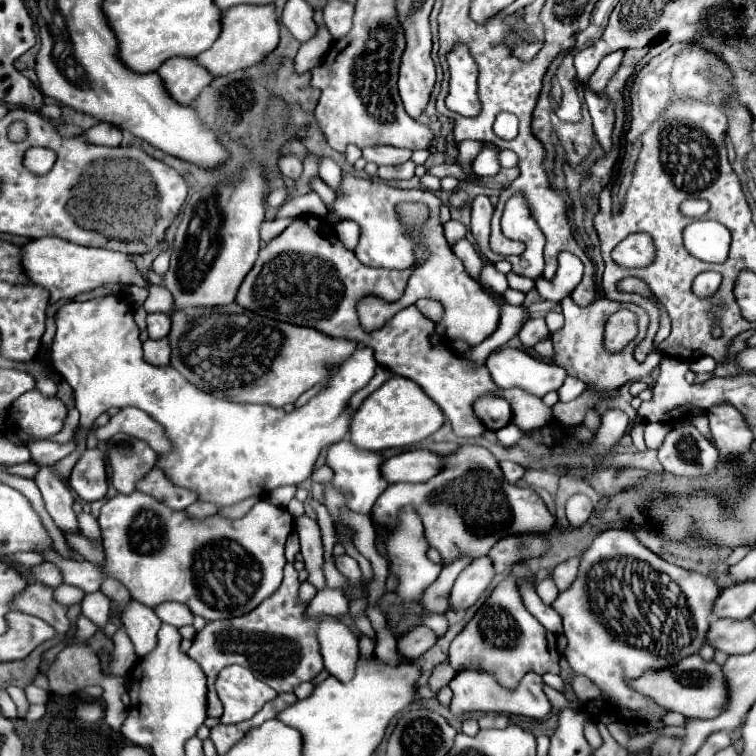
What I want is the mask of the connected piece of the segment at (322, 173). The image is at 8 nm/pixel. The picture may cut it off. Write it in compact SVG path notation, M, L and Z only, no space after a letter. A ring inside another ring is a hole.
M321 159L319 161L319 177L337 193L341 187L341 169L337 167L337 163L333 163L331 159Z

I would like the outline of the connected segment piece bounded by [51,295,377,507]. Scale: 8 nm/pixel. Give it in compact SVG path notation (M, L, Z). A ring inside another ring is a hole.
M115 295L65 303L57 311L57 333L51 347L51 363L71 385L77 409L81 413L81 425L85 429L91 429L93 421L107 409L115 407L115 403L117 409L137 407L145 411L165 427L165 435L169 435L169 441L173 443L173 451L169 451L169 455L157 457L157 467L161 467L161 471L165 471L165 475L169 475L177 487L189 487L189 491L197 491L201 503L215 503L217 507L229 507L249 497L261 497L261 489L265 495L277 487L301 485L305 479L309 479L321 449L341 441L347 435L351 421L347 401L355 391L371 381L377 367L373 349L359 347L341 365L339 373L333 377L333 381L329 381L329 387L321 389L307 405L293 409L291 413L269 405L231 403L193 387L179 371L173 371L173 367L149 365L143 359L139 327L133 321L131 305L127 299Z

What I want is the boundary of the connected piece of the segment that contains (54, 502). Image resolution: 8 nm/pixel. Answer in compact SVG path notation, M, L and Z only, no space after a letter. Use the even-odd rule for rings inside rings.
M41 467L35 475L35 483L41 489L45 509L49 511L51 519L63 533L79 533L77 515L73 513L71 505L75 501L71 489L59 481L59 477L51 471L51 467Z

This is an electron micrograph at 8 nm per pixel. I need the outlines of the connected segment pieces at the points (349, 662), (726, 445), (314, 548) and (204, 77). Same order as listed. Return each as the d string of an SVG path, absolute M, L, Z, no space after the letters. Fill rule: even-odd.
M335 619L323 621L317 629L317 637L321 643L325 669L341 683L347 683L353 677L359 661L357 637L341 621Z
M717 403L709 411L709 429L721 457L735 457L749 451L753 433L747 419L729 403Z
M307 515L295 519L295 531L301 539L301 553L305 559L305 567L309 571L309 579L317 589L325 587L325 577L321 571L323 565L323 543L319 523Z
M185 57L167 59L157 69L157 75L161 77L171 99L179 101L181 105L189 105L213 79L201 65L195 63L195 59Z

